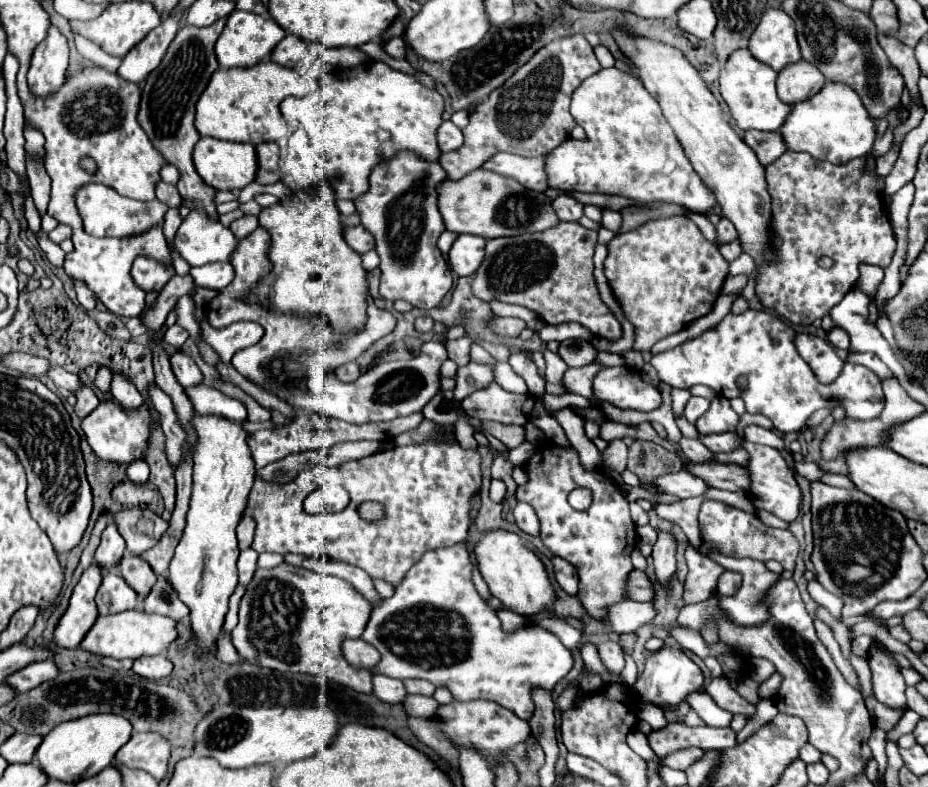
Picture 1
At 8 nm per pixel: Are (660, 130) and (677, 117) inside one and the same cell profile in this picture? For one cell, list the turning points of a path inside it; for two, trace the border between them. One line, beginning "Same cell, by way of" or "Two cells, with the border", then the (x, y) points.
Two cells, with the border (639, 78), (646, 87), (646, 90), (658, 101), (668, 124), (670, 124), (678, 140), (682, 143), (682, 148), (696, 172)

